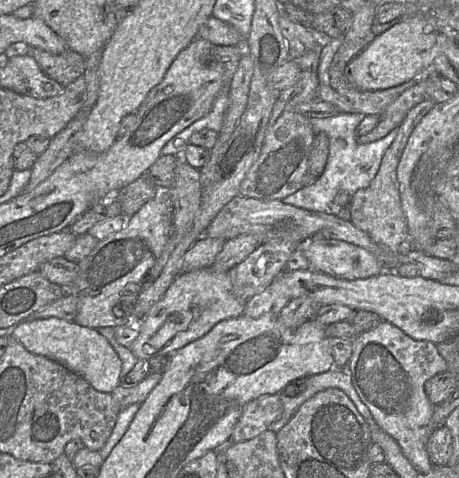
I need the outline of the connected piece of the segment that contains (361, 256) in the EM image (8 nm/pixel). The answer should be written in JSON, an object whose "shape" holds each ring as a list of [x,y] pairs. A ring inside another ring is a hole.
{"shape":[[[331,238],[301,242],[310,269],[339,279],[364,279],[383,272],[377,258],[366,249]]]}

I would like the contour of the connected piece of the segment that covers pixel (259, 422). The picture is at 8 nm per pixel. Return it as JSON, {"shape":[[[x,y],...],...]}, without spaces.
{"shape":[[[278,394],[263,395],[248,402],[242,410],[230,440],[239,443],[250,440],[268,430],[283,412],[283,404]]]}

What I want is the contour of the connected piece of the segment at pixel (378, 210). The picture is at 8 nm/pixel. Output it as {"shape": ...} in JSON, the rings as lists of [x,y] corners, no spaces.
{"shape":[[[426,98],[407,112],[404,120],[397,128],[398,131],[393,142],[384,153],[377,174],[368,187],[356,191],[350,200],[349,220],[357,228],[366,232],[374,242],[398,254],[405,254],[412,248],[407,220],[401,205],[397,166],[411,132],[435,104],[433,100]]]}

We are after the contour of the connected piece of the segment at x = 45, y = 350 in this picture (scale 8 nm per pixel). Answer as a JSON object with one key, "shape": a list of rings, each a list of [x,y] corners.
{"shape":[[[47,318],[21,321],[12,328],[10,335],[29,352],[52,359],[80,375],[97,391],[112,393],[121,385],[121,360],[106,338],[96,329],[59,318]]]}

